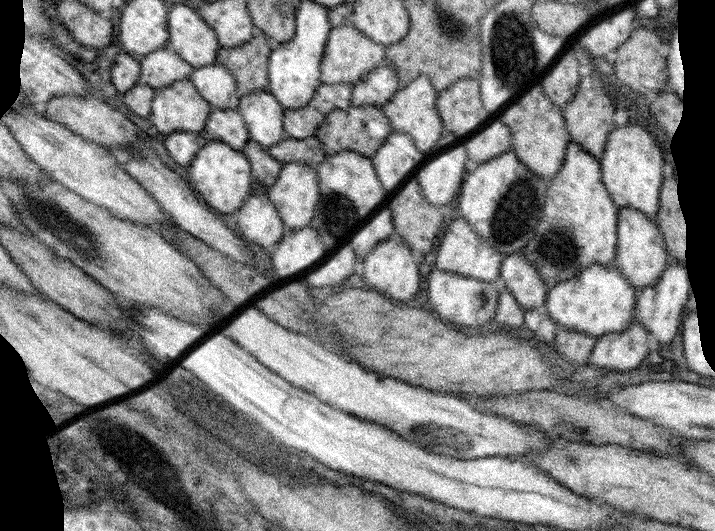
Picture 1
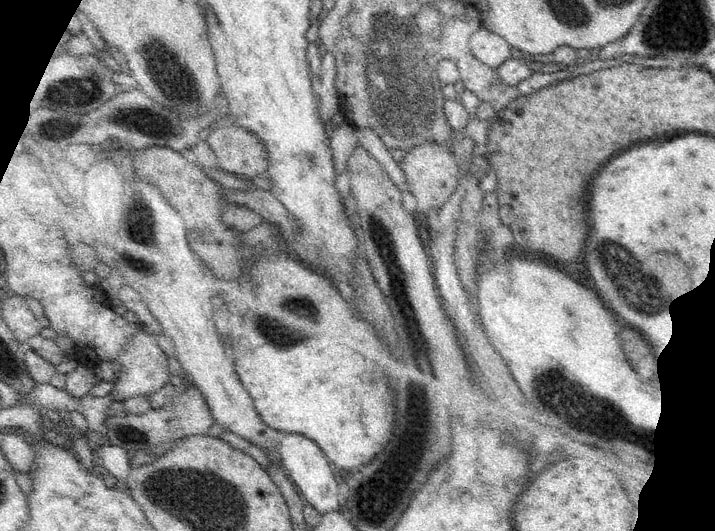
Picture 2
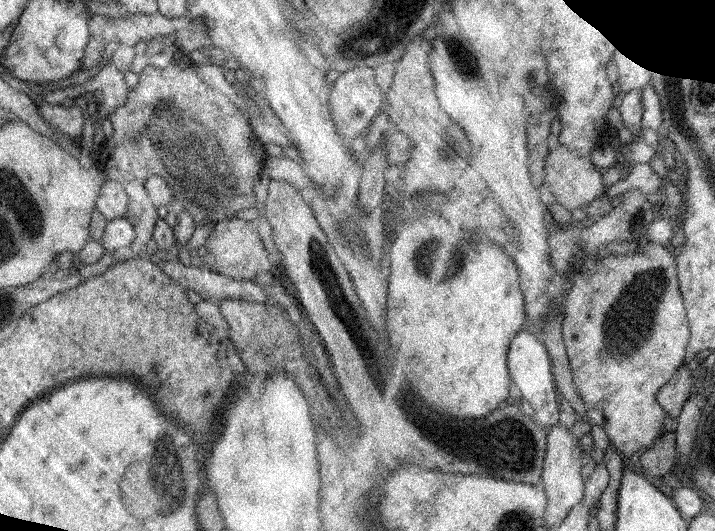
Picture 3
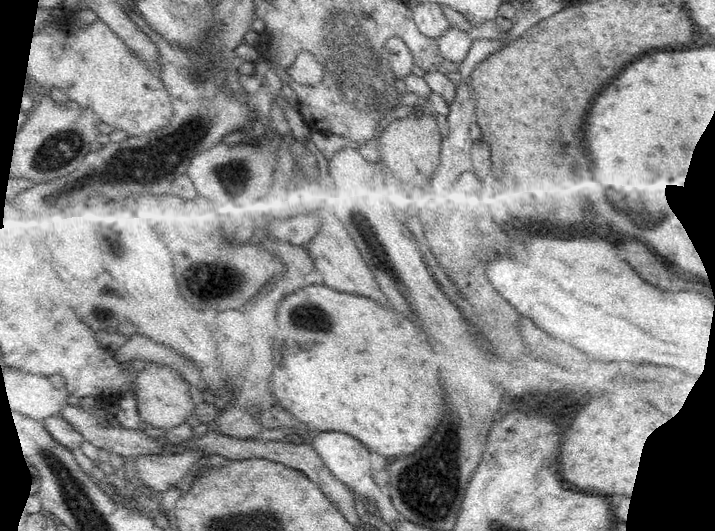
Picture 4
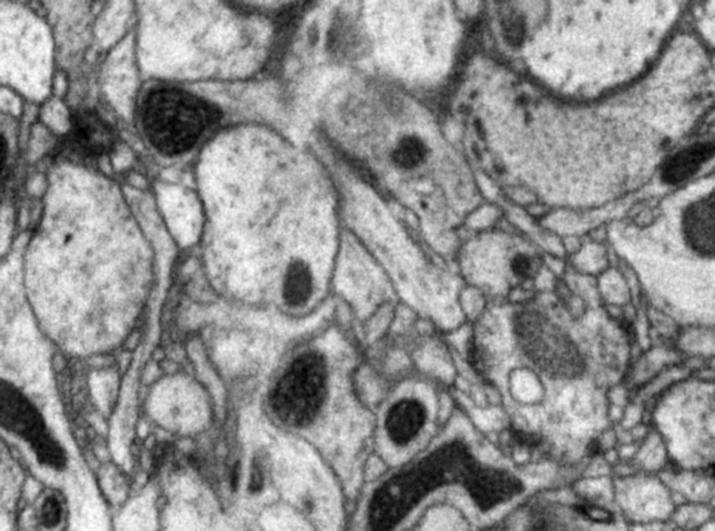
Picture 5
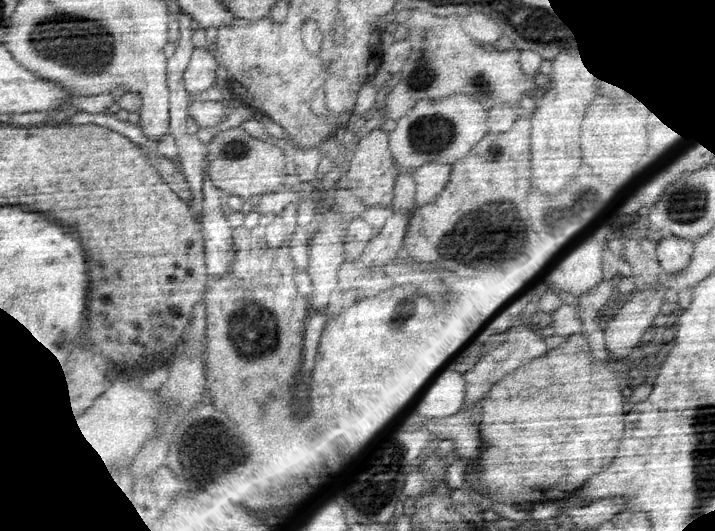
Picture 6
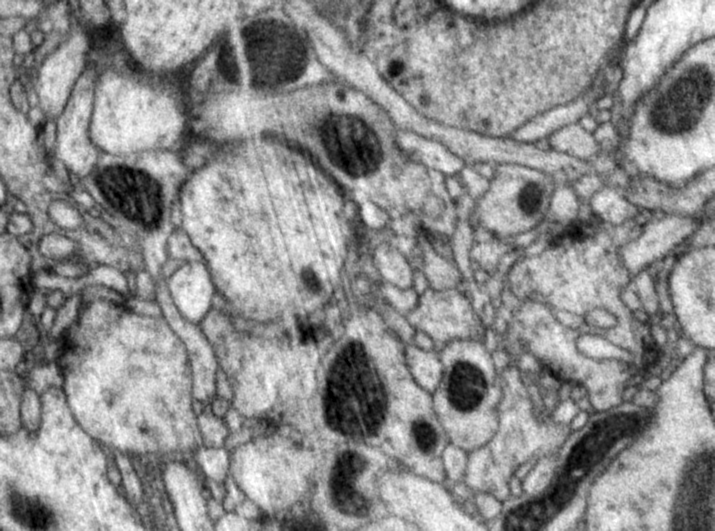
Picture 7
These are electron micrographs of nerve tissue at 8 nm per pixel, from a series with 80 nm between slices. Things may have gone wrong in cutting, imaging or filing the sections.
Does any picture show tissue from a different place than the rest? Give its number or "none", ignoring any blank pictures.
1

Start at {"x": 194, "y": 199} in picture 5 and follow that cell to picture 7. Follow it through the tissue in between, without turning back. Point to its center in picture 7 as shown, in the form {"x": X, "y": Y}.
{"x": 191, "y": 289}

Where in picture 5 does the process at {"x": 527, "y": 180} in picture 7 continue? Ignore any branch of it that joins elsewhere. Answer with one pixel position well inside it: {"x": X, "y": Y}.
{"x": 495, "y": 261}

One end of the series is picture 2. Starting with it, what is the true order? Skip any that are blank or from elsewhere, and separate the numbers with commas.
2, 3, 4, 5, 6, 7

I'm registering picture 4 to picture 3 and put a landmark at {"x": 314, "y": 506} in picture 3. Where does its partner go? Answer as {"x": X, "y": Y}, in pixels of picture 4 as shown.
{"x": 579, "y": 351}

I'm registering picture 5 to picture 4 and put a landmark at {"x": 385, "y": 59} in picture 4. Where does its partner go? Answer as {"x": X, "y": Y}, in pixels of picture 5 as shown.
{"x": 559, "y": 313}

